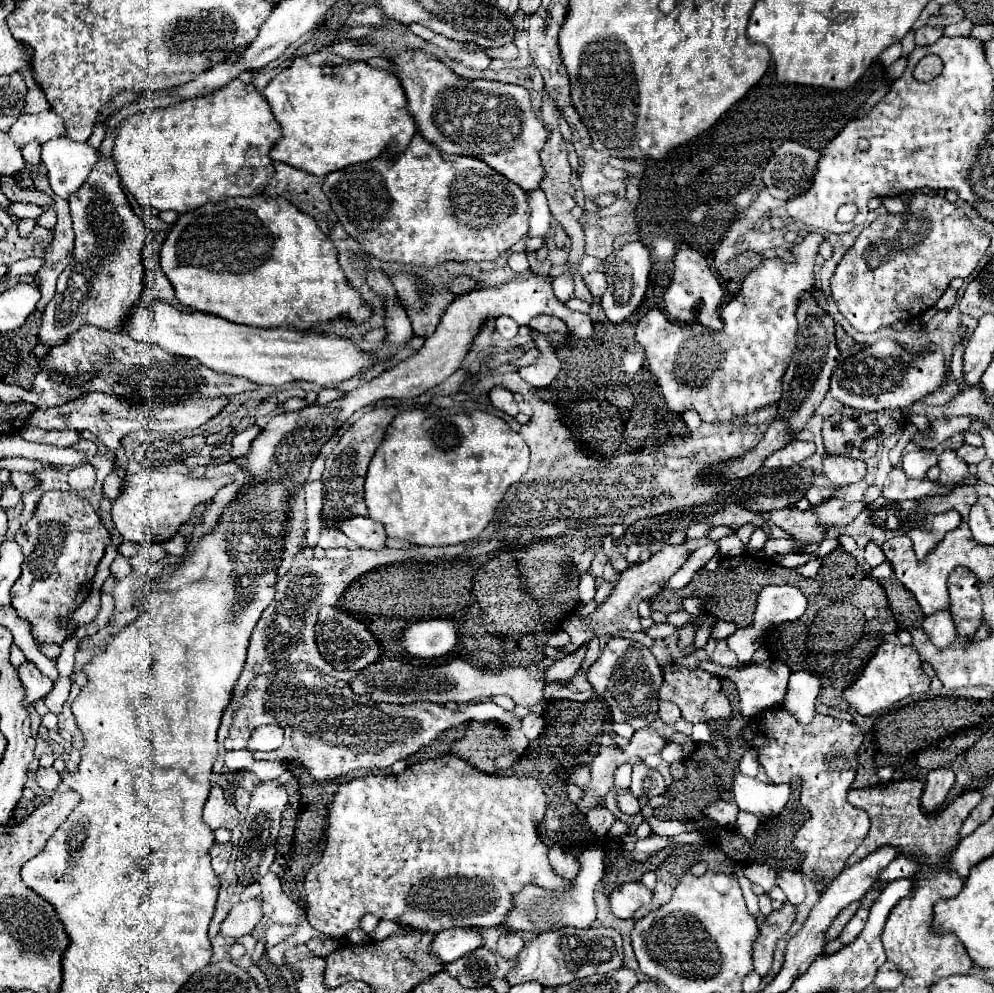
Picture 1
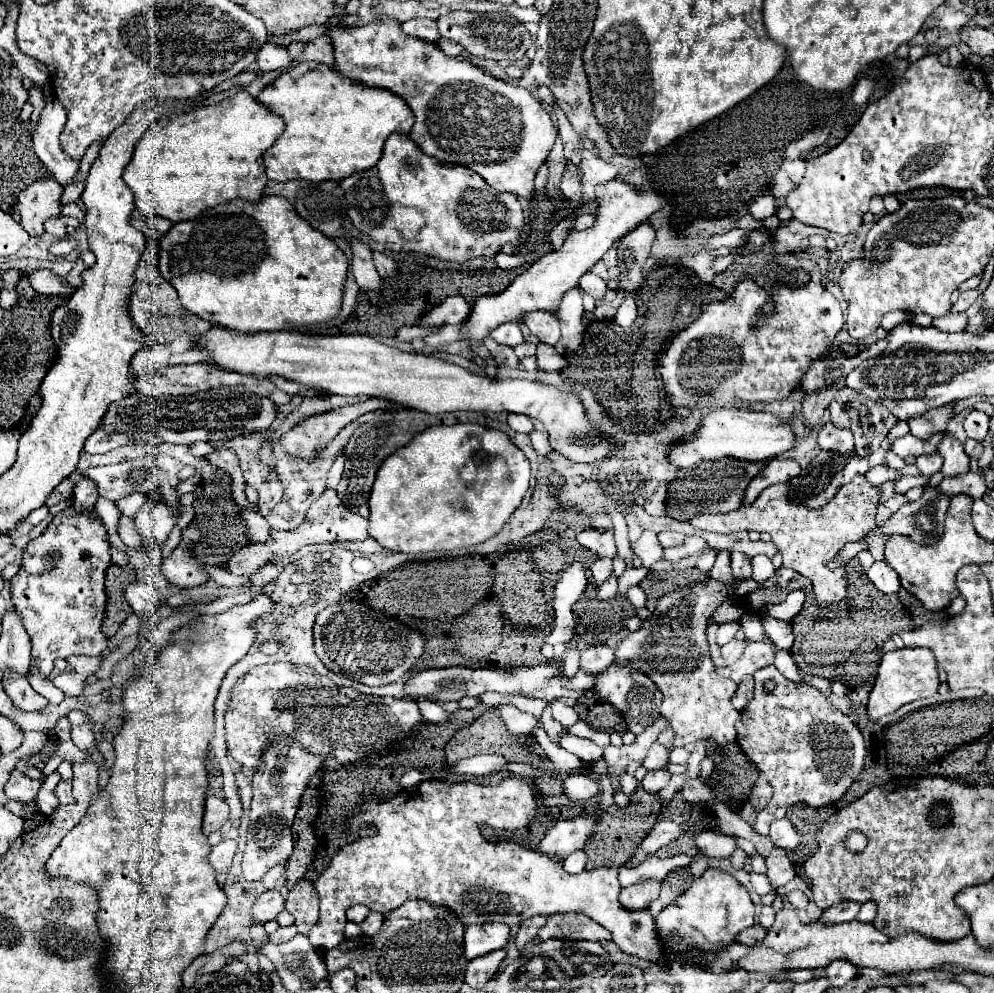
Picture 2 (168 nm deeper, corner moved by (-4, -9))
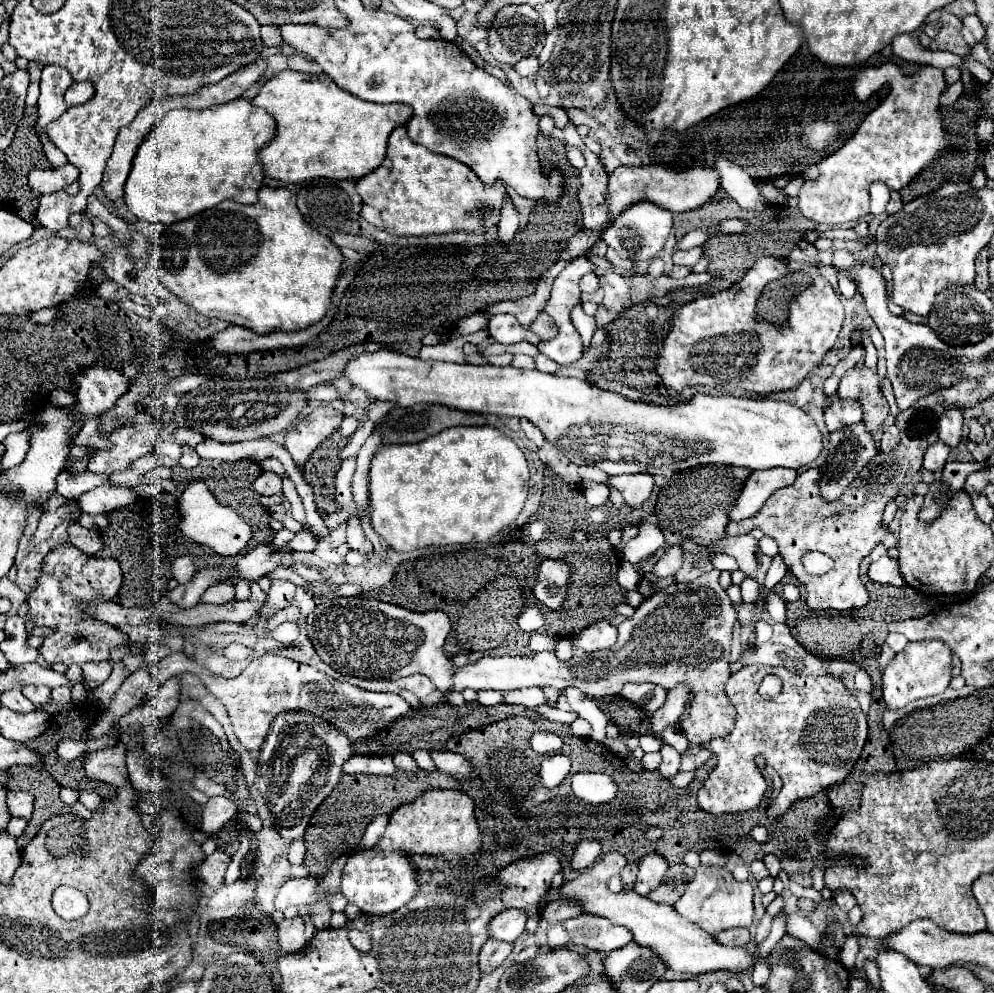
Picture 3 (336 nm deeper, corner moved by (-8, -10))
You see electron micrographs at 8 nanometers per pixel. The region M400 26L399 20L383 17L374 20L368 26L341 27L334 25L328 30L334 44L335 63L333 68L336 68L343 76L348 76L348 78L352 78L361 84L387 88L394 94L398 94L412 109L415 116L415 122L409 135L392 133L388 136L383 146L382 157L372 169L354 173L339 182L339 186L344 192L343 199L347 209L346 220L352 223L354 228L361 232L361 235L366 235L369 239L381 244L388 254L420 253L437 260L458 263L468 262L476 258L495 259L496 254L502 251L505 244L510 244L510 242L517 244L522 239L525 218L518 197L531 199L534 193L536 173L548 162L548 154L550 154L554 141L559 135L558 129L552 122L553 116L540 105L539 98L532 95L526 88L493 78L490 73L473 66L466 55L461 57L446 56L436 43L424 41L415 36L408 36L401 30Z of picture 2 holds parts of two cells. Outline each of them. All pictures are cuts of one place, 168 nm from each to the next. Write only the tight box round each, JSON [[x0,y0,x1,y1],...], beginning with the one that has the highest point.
[[328,17,559,199],[339,135,525,262]]

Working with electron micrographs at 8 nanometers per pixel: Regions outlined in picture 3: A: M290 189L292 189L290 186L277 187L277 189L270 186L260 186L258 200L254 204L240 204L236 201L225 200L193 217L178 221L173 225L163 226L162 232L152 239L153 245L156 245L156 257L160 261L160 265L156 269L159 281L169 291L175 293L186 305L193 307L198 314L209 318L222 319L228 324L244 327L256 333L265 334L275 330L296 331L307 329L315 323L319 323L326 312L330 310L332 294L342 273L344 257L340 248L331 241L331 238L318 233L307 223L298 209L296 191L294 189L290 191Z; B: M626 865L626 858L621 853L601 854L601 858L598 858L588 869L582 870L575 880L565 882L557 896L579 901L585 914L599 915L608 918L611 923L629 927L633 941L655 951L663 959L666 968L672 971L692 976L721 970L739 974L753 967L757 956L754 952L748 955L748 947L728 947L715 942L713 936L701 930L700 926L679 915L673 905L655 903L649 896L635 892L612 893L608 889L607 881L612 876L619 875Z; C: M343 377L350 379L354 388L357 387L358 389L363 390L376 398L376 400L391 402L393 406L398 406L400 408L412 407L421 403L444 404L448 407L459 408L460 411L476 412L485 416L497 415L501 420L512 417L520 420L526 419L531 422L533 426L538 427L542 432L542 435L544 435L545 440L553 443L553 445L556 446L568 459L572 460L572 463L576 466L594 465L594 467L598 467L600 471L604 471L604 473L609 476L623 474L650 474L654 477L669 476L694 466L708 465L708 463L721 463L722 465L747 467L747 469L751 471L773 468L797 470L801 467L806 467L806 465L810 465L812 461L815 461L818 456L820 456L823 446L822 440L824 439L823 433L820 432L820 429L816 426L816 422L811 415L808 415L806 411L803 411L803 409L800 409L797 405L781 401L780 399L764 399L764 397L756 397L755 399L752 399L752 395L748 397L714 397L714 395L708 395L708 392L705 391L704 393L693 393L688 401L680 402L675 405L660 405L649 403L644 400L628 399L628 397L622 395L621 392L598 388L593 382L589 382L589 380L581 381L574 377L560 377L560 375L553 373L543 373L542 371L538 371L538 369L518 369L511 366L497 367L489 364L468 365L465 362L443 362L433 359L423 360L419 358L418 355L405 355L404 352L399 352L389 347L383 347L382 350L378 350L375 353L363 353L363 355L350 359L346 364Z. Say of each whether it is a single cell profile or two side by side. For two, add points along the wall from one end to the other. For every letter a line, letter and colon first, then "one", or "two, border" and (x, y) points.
A: one
B: one
C: one

